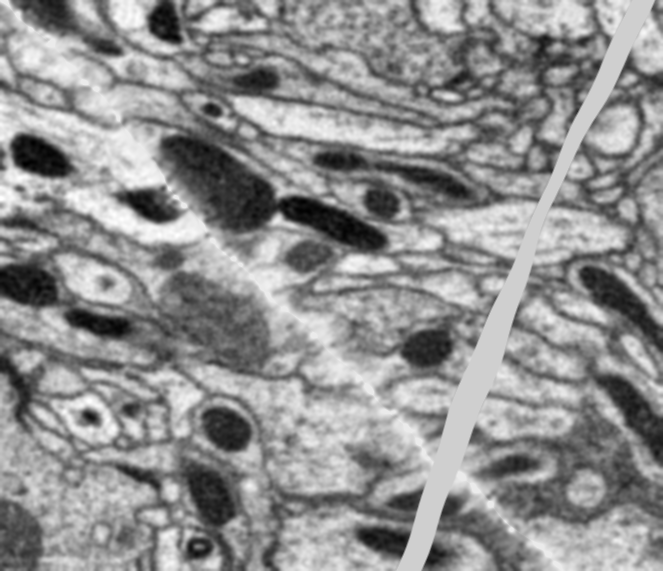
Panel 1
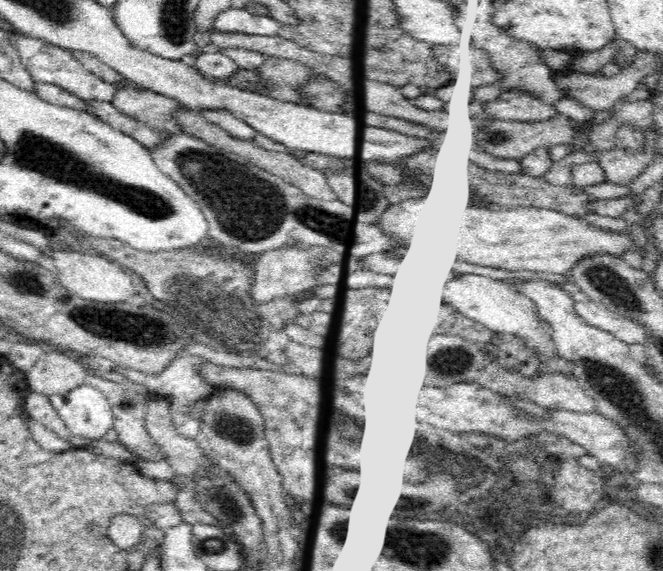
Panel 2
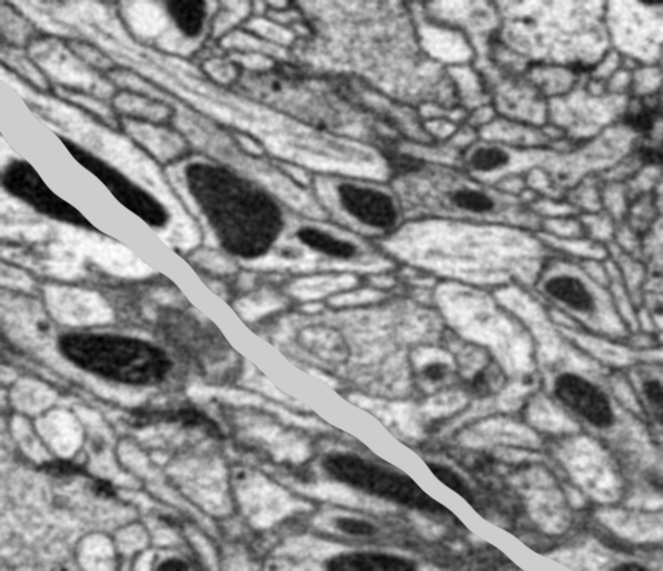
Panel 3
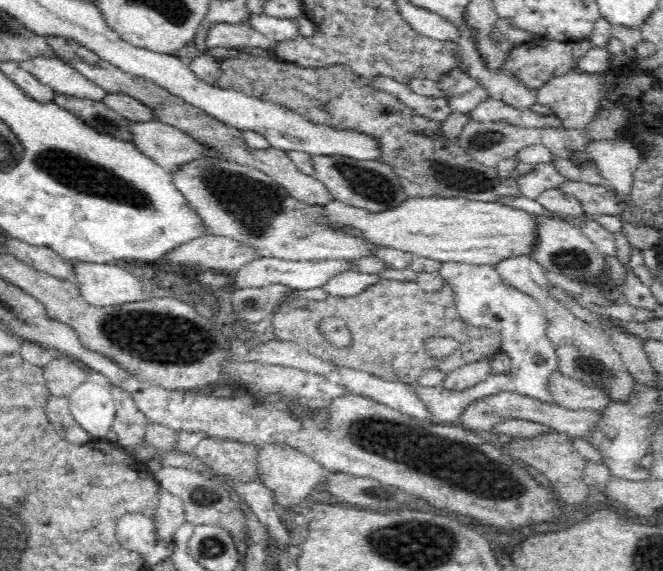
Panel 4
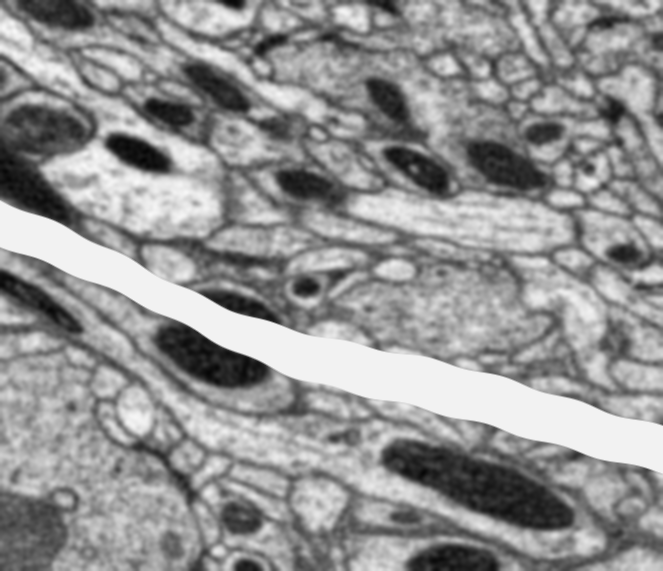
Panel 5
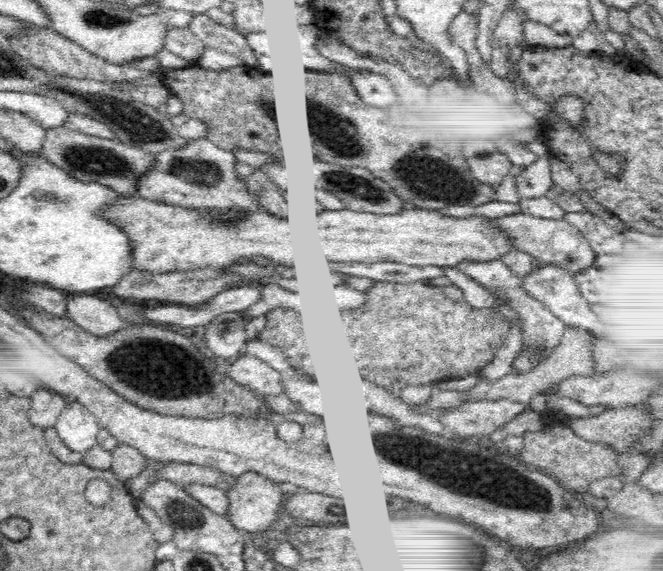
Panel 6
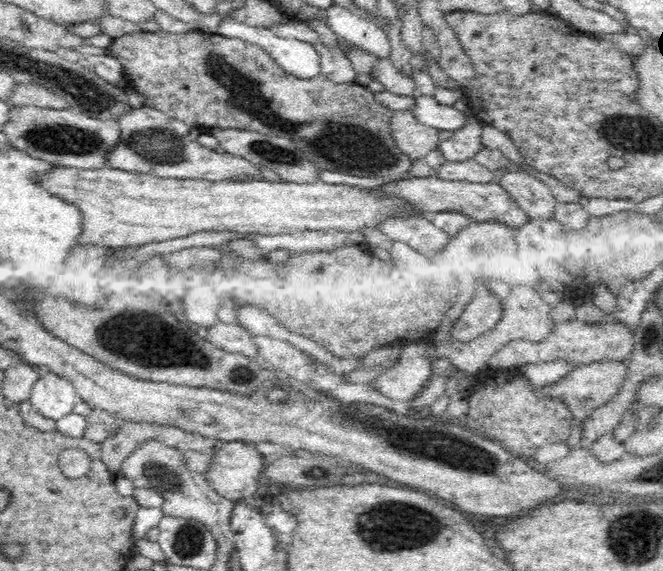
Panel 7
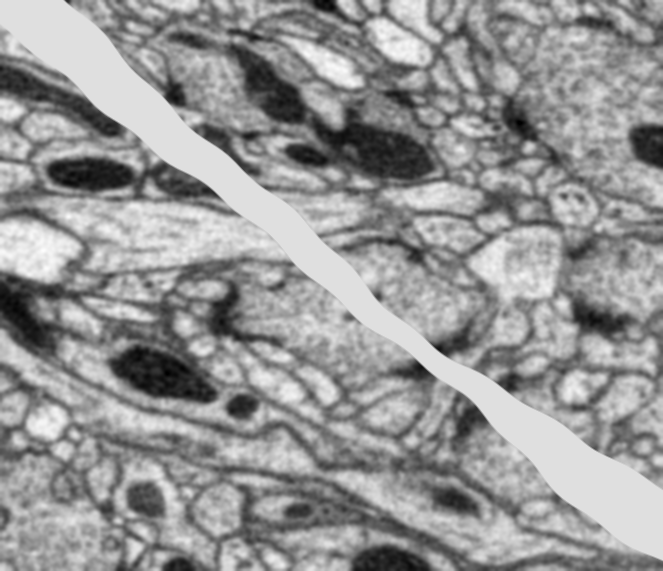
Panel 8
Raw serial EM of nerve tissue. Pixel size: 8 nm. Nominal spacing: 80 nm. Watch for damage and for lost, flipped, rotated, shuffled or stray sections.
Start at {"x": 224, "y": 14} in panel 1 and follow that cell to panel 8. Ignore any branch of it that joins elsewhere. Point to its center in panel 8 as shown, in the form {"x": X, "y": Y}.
{"x": 340, "y": 70}

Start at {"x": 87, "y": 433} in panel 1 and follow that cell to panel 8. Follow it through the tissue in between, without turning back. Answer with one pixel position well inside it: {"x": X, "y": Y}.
{"x": 47, "y": 421}

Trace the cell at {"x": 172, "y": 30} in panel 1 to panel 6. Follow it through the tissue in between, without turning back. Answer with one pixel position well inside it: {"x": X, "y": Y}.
{"x": 119, "y": 37}

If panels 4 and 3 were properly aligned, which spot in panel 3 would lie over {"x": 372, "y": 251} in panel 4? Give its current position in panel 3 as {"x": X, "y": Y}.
{"x": 364, "y": 266}

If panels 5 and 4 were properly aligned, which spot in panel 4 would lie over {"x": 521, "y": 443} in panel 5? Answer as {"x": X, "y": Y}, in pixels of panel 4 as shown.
{"x": 480, "y": 416}

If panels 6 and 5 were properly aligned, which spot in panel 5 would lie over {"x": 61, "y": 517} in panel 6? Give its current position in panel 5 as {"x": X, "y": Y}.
{"x": 110, "y": 494}

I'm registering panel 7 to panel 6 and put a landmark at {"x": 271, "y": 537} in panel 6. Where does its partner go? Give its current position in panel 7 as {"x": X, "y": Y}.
{"x": 261, "y": 502}

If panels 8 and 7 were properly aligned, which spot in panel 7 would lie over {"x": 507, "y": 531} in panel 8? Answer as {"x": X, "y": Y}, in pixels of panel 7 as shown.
{"x": 518, "y": 480}

